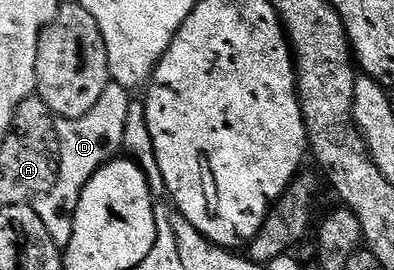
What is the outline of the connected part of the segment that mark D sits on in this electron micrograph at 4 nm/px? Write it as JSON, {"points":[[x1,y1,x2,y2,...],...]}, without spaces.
{"points":[[110,82,103,94,95,103,94,109,83,117,57,119,56,133,59,135,59,144,63,163,59,183,51,195,41,199,35,207,43,225,47,227,48,235,55,241,57,247,64,248,70,243,73,232,73,215,78,207,79,197,87,185,87,181,100,169,103,164,114,158,124,146,123,130,127,121,127,110,133,102,128,88]]}

